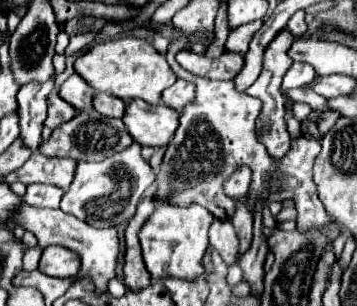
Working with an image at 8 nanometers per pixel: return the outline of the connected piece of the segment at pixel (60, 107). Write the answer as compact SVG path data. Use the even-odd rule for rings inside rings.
M57 92L49 94L49 102L47 102L47 106L49 106L49 114L47 114L45 126L49 126L51 130L57 128L59 124L67 122L69 118L73 118L73 116L77 114L77 110L75 110L73 106L69 106L65 100L61 100Z

